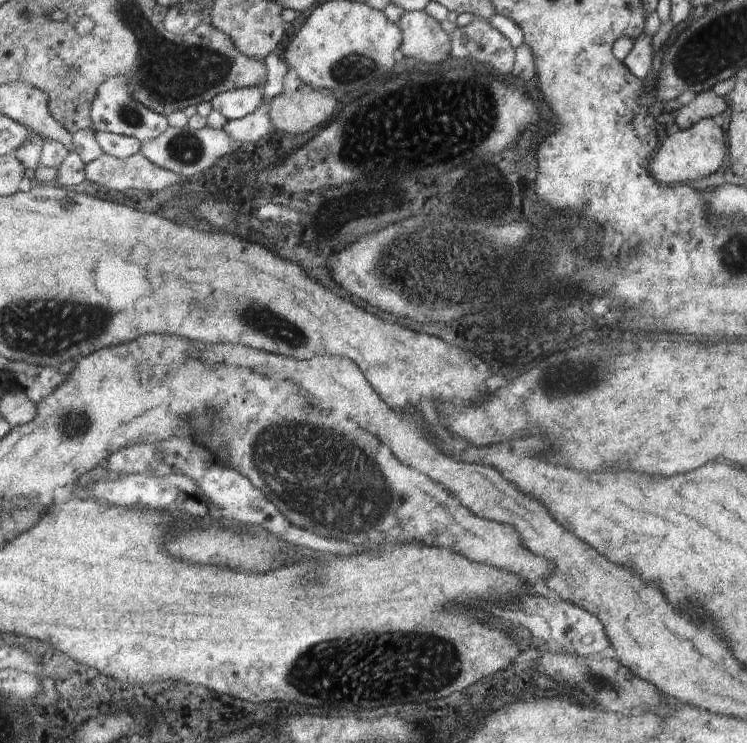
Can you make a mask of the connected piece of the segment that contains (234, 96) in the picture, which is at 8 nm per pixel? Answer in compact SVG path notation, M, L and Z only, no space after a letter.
M263 87L233 89L218 94L212 100L212 107L229 121L242 119L253 114L261 106L264 92Z

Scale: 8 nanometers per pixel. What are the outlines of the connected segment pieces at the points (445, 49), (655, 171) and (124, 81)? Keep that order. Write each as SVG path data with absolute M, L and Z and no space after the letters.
M406 11L398 22L404 31L400 50L404 56L427 64L441 64L452 58L452 40L436 18L427 11Z
M701 119L685 130L678 129L674 134L667 135L659 146L659 150L650 159L648 173L660 183L666 185L690 184L719 170L725 158L725 140L723 131L713 119Z
M119 75L101 84L92 104L92 129L95 133L117 133L138 138L141 142L161 136L169 127L168 117L155 112L138 101L129 90L128 78Z

